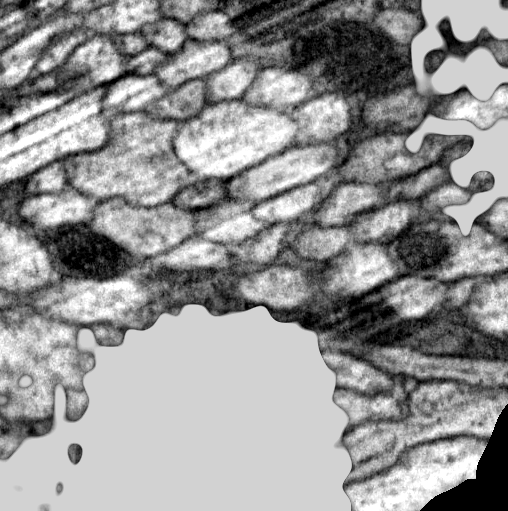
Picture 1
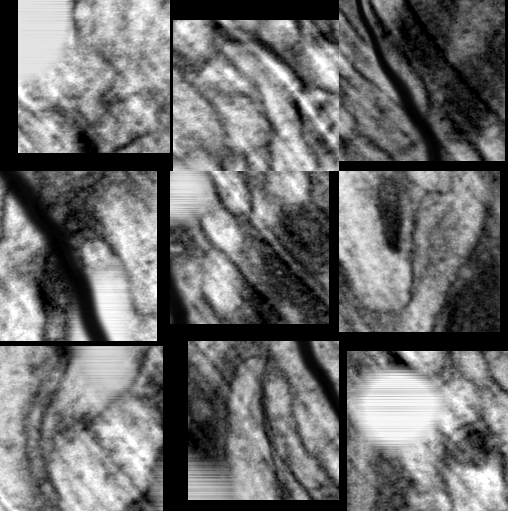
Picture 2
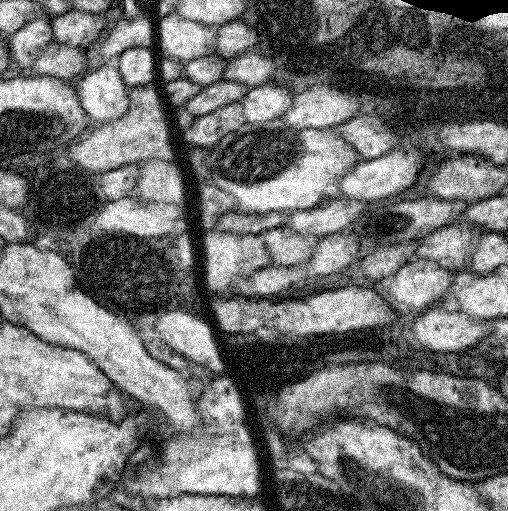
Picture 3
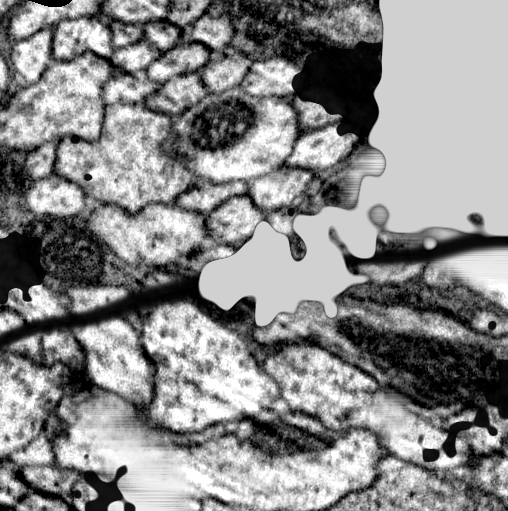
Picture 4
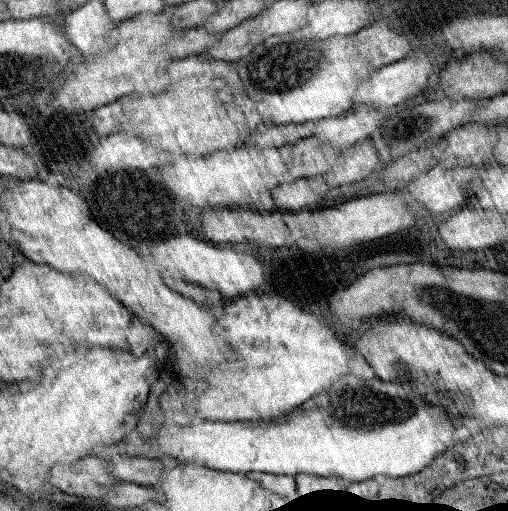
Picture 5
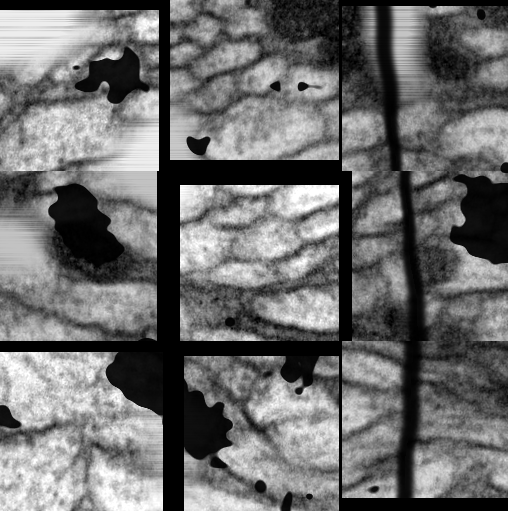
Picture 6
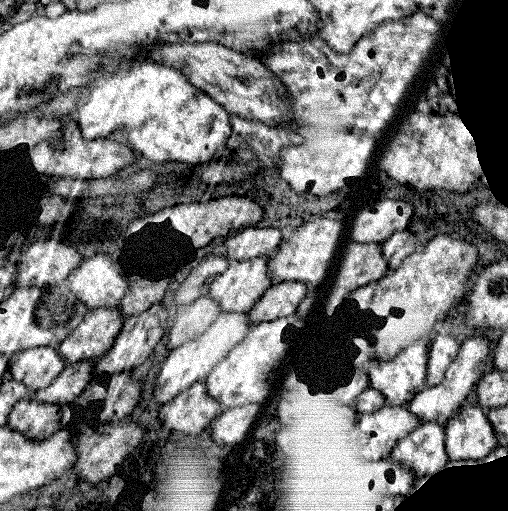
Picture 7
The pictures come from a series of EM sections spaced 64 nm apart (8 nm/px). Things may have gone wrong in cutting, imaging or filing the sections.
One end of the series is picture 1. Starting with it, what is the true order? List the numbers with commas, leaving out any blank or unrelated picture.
1, 6, 7, 2, 4, 5, 3

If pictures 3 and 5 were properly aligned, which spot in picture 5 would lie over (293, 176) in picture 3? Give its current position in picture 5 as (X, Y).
(324, 83)

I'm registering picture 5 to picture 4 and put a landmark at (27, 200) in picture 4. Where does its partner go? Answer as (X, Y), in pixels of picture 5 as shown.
(88, 160)

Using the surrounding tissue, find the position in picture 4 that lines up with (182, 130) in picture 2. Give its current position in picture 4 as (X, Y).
(69, 98)

